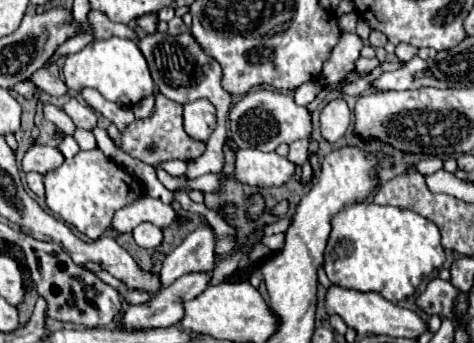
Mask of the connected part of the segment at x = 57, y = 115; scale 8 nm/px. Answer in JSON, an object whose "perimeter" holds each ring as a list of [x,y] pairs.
{"perimeter":[[[40,100],[40,104],[42,104],[44,116],[46,116],[46,120],[48,120],[48,122],[56,124],[56,126],[66,134],[66,136],[72,136],[72,134],[74,134],[76,126],[74,126],[72,118],[70,118],[70,116],[68,116],[60,106],[50,104],[50,102],[42,102],[42,100]]]}

